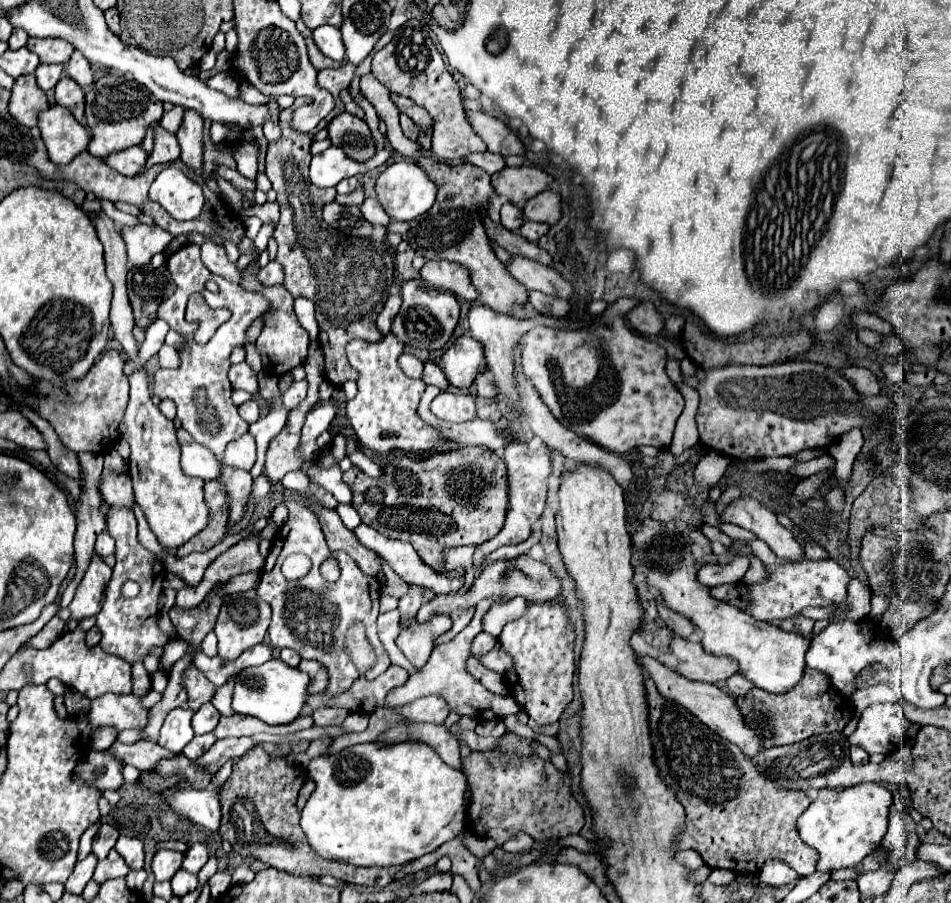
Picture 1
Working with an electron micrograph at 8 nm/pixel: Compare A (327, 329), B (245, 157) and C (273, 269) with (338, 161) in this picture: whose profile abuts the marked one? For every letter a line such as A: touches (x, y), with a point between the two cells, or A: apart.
A: touches (310, 179)
B: apart
C: apart

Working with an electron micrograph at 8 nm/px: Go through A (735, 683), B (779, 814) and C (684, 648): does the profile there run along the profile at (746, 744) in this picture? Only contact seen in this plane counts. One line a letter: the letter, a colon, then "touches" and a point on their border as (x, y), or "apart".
A: touches (730, 693)
B: touches (697, 717)
C: touches (694, 679)

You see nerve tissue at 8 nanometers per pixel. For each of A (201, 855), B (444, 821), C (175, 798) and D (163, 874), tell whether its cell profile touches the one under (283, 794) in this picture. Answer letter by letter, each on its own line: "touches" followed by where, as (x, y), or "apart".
A: apart
B: touches (333, 860)
C: touches (220, 812)
D: apart

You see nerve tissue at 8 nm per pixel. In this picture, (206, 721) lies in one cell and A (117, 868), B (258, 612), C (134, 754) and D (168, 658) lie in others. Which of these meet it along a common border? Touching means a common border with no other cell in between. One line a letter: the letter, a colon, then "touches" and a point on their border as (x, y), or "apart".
A: apart
B: apart
C: apart
D: apart

